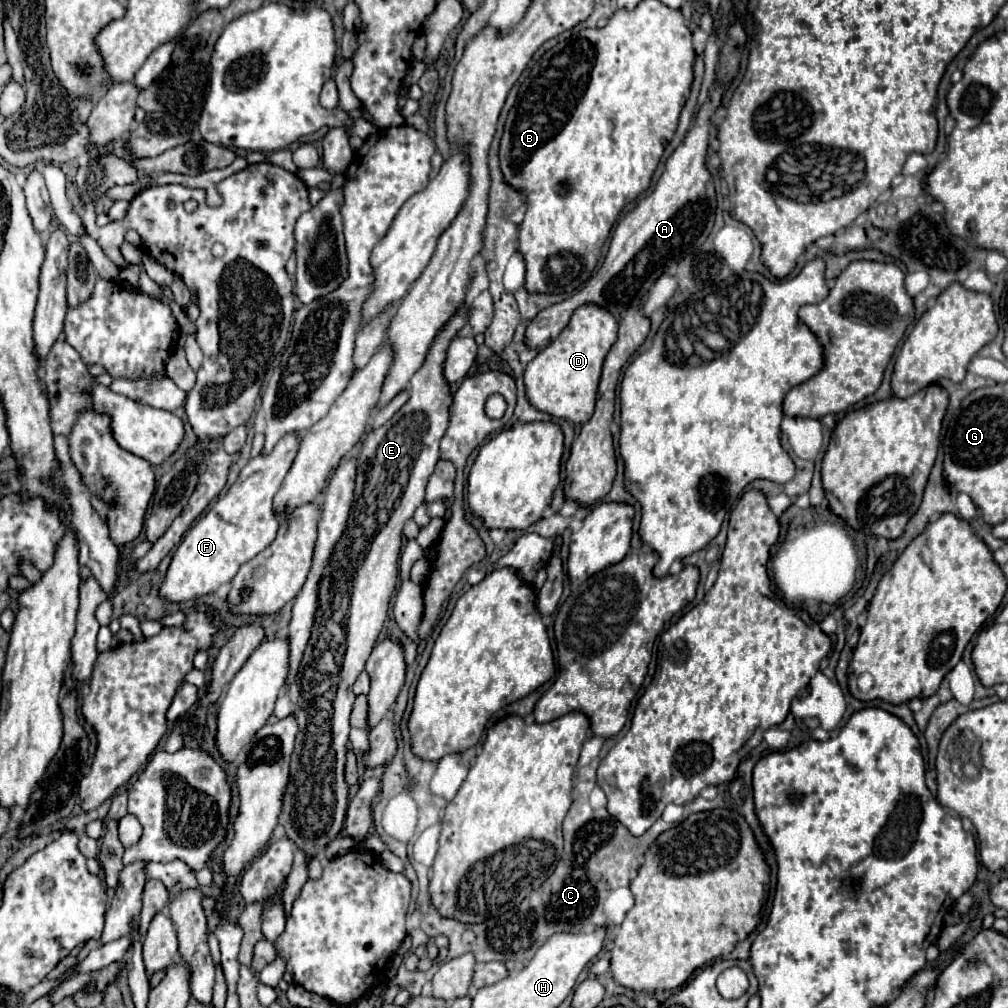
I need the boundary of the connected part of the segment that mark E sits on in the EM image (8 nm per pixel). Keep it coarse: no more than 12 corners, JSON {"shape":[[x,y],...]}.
{"shape":[[448,343],[362,441],[348,527],[296,685],[280,825],[342,829],[352,683],[384,625],[402,527],[448,427]]}

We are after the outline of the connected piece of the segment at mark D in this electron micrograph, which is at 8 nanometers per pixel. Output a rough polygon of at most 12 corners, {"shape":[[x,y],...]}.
{"shape":[[574,311],[526,367],[530,405],[572,425],[594,413],[614,315]]}

